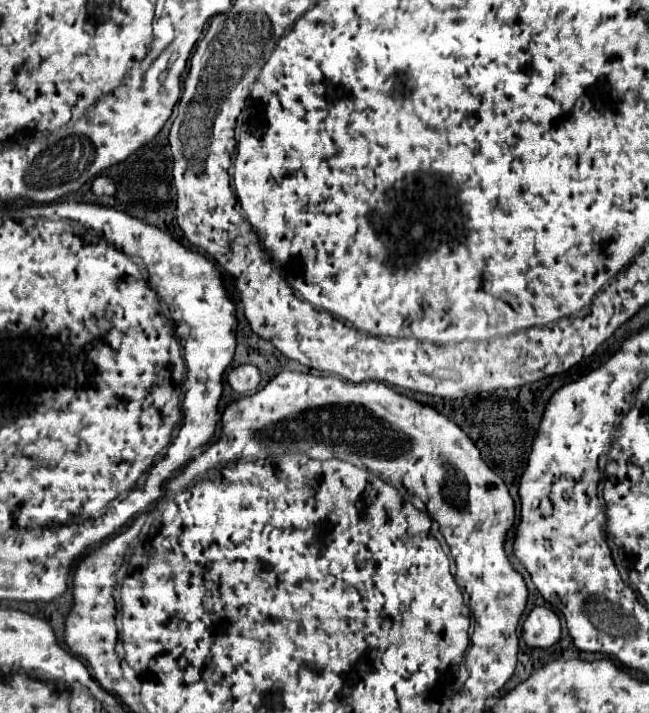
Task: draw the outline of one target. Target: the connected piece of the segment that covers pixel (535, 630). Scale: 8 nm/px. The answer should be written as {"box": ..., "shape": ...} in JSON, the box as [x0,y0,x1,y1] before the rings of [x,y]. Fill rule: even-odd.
{"box":[523,606,561,648],"shape":[[[537,606],[529,612],[523,622],[523,640],[531,648],[549,648],[561,636],[561,622],[559,616],[545,606]]]}

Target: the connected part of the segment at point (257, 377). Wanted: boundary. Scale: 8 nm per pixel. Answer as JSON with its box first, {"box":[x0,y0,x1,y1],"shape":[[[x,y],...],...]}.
{"box":[229,364,261,394],"shape":[[[245,364],[245,366],[237,366],[229,372],[229,384],[235,392],[239,394],[253,394],[257,392],[257,386],[261,382],[261,374],[255,366]]]}

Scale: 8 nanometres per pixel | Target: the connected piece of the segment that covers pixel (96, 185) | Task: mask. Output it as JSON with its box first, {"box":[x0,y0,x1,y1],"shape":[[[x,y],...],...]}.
{"box":[93,176,115,196],"shape":[[[97,176],[97,178],[93,180],[93,194],[95,194],[95,196],[103,196],[103,194],[113,196],[113,194],[115,194],[115,184],[113,184],[113,180],[107,178],[107,176]]]}

